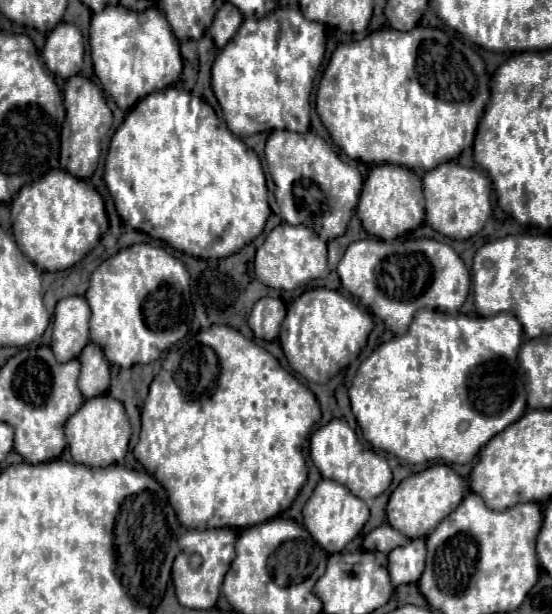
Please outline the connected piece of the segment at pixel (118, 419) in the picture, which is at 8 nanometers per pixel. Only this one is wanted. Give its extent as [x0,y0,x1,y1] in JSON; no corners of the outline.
[66,394,132,466]

